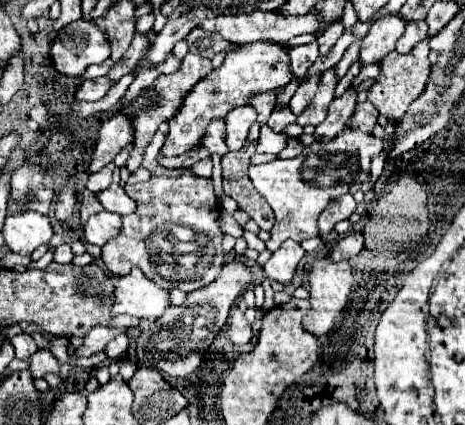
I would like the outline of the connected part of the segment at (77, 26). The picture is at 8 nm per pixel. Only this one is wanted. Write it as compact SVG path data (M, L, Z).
M78 19L62 27L52 41L52 63L62 75L78 77L88 65L102 63L108 57L108 39L94 21Z

